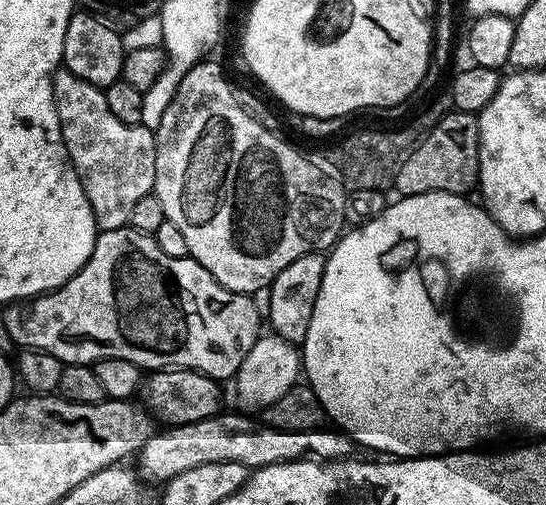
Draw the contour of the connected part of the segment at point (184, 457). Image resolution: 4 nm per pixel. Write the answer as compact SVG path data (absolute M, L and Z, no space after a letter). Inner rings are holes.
M220 413L201 421L168 426L165 429L168 431L163 431L160 435L159 432L153 433L137 455L139 478L147 485L162 485L177 473L185 473L185 469L197 469L197 465L213 465L216 461L237 461L254 469L274 463L288 463L294 459L345 459L352 454L351 436L338 429L286 431L271 427L250 414L242 414Z

